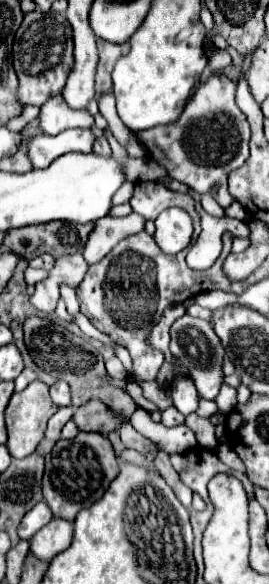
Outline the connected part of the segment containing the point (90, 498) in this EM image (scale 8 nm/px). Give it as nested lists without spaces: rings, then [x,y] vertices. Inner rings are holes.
[[[78,433],[74,439],[60,439],[46,455],[46,471],[42,479],[42,493],[54,517],[74,521],[78,511],[96,503],[118,475],[116,453],[106,435]]]

